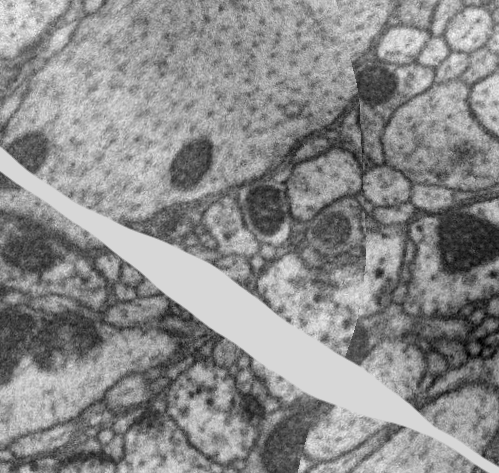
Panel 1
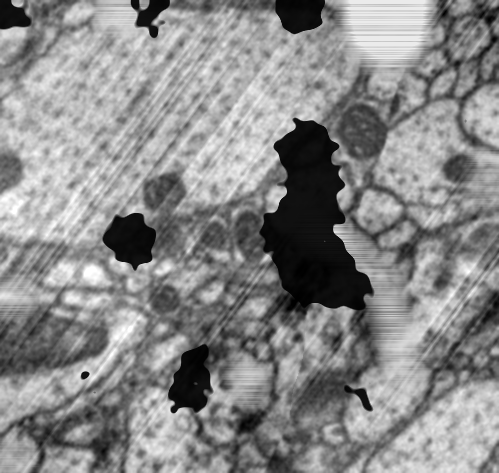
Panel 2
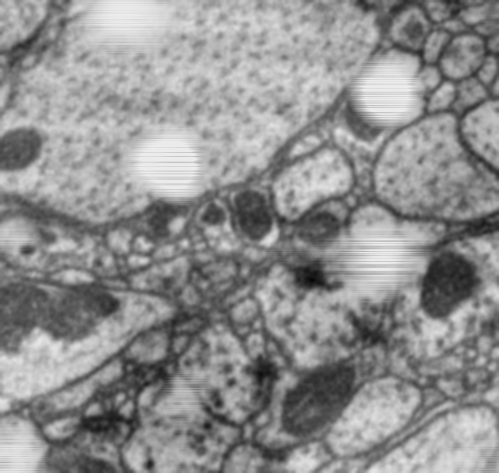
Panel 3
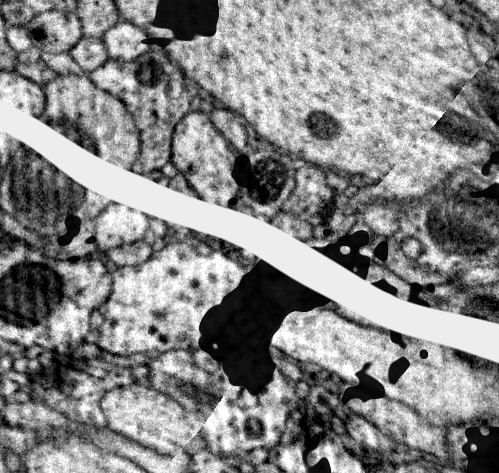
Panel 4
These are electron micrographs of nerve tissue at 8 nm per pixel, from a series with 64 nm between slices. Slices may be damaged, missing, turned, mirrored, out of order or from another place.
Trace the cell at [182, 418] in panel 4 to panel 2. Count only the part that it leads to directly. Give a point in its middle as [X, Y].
[382, 396]

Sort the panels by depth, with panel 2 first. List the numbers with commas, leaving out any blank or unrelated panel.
2, 3, 1, 4

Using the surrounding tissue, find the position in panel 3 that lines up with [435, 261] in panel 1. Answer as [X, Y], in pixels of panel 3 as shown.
[420, 302]

